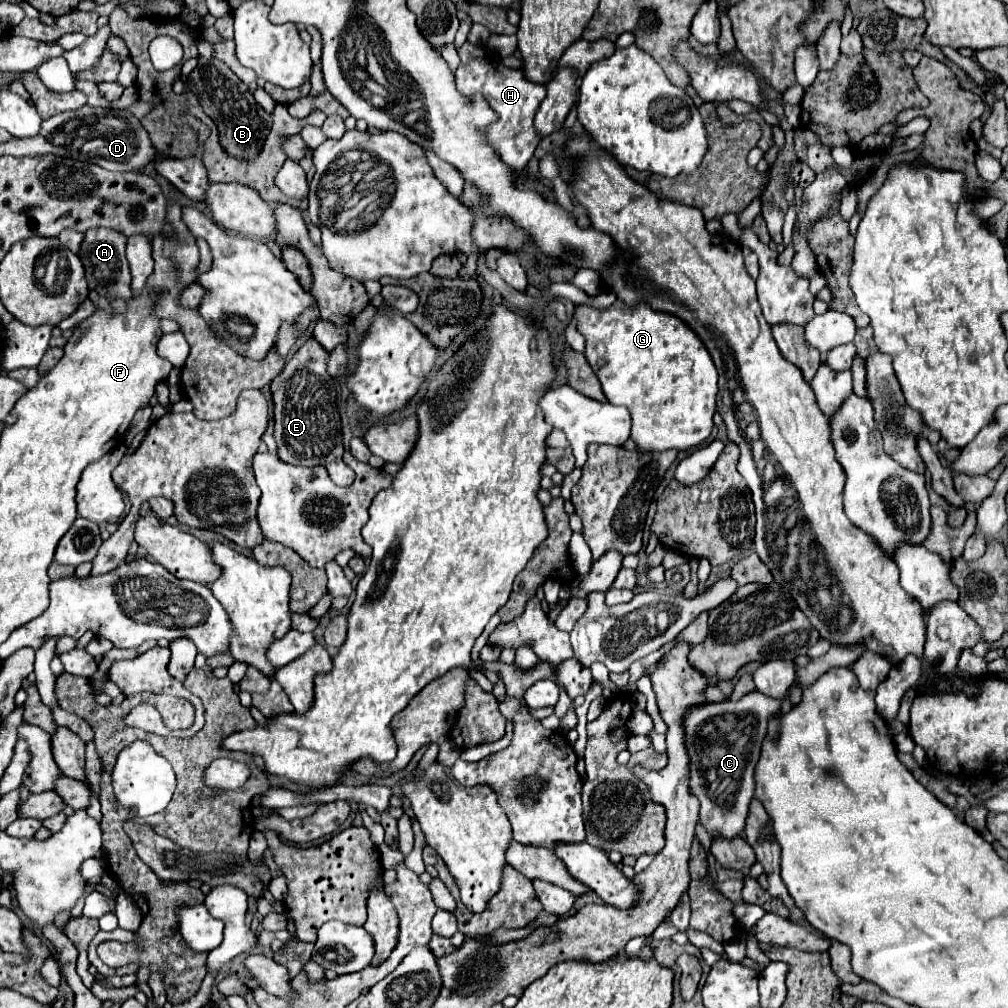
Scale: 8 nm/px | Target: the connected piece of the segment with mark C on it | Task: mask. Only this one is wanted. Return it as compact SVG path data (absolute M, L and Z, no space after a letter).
M751 692L739 702L703 704L685 716L687 750L691 758L691 792L701 800L701 824L713 834L735 838L743 834L749 802L755 792L755 764L767 738L767 722L781 714L781 700Z

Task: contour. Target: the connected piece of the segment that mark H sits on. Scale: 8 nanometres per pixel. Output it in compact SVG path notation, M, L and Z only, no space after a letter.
M465 42L461 48L457 48L461 58L459 68L455 70L457 88L467 96L481 92L487 98L489 106L499 114L499 120L493 126L489 126L487 138L499 150L505 164L513 166L515 170L523 170L541 140L541 136L533 126L533 120L535 112L539 110L539 104L545 98L545 86L525 80L521 70L507 68L505 64L501 64L499 58L495 58L487 50L489 48L475 46L471 42Z

